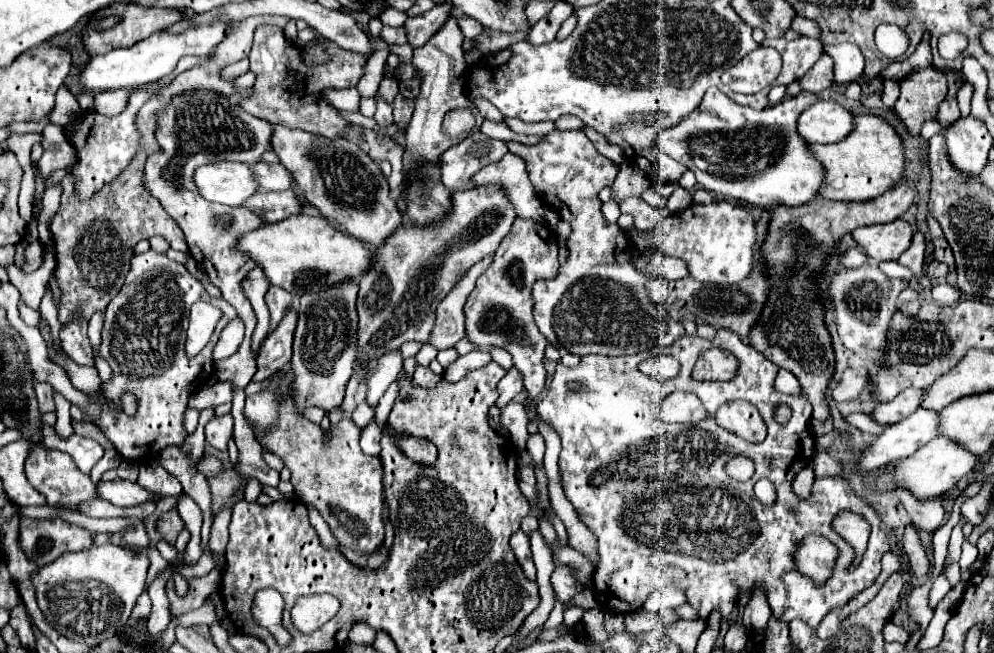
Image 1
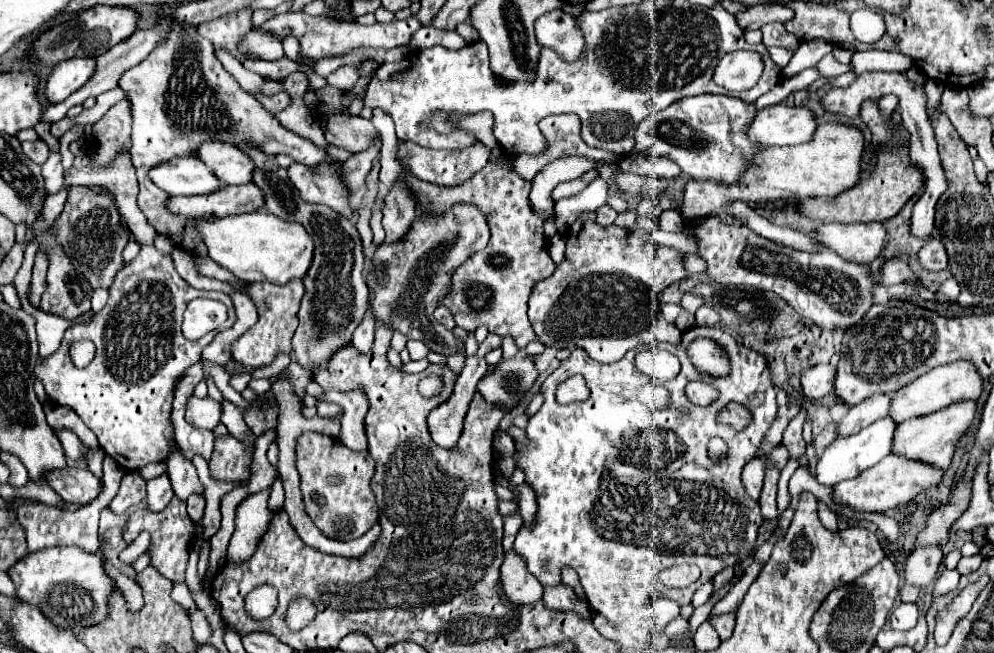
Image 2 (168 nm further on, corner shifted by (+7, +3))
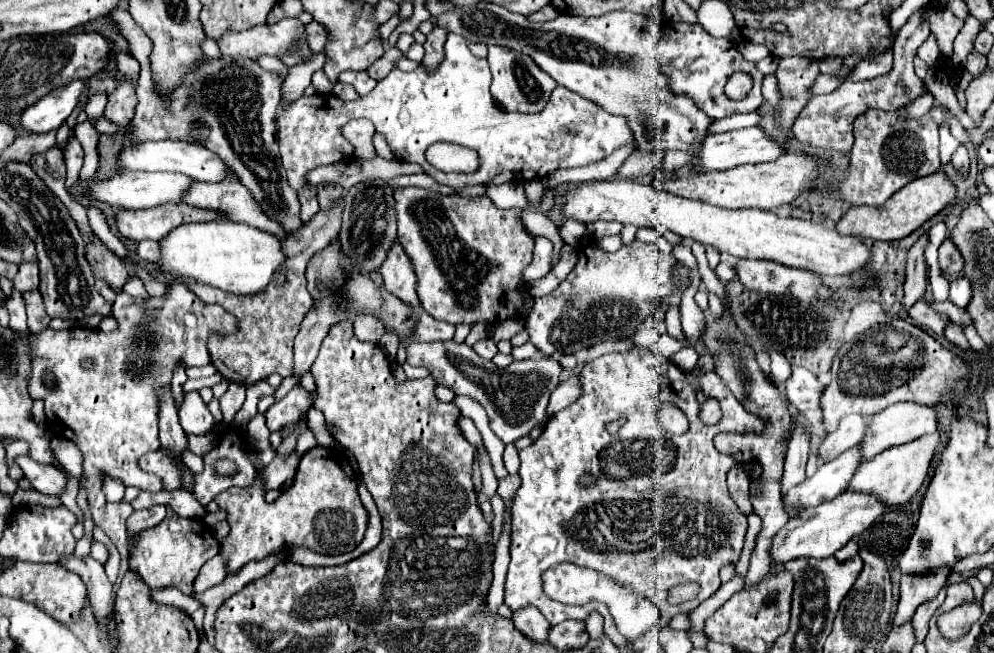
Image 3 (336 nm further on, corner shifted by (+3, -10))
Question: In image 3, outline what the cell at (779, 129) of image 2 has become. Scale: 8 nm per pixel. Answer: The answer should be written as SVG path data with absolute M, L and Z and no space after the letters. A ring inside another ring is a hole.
M753 126L753 128L745 128L745 130L733 130L733 132L723 132L723 134L707 136L707 140L703 144L703 150L699 154L699 158L701 158L699 166L705 172L729 170L733 166L749 164L749 162L753 162L753 164L755 162L773 162L775 158L779 158L779 154L785 154L785 144L775 140L775 138L771 138L759 126Z

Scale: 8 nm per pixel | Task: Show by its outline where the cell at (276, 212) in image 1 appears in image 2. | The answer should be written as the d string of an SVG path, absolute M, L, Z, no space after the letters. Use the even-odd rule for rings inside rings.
M227 185L219 191L195 197L169 197L165 203L171 215L223 217L251 213L263 207L263 195L255 185Z

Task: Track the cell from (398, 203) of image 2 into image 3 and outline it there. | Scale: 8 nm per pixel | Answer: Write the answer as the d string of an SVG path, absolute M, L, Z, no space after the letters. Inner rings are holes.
M393 242L391 252L380 267L380 273L386 290L403 298L403 302L419 308L419 298L415 294L415 270L411 270L411 262L407 254L403 254L403 246L399 246L399 242Z

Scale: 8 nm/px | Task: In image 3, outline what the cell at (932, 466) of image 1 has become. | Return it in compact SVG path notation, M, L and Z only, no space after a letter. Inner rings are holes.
M855 490L843 492L839 494L839 498L807 508L797 518L789 520L773 538L771 558L779 564L799 556L827 558L835 554L841 546L845 546L851 538L859 536L865 528L869 528L875 522L875 518L879 518L883 512L887 512L887 502L883 502L881 498L875 498L875 494L863 494Z

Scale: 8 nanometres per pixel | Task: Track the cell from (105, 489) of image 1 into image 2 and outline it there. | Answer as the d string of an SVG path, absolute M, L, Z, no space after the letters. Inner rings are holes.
M53 469L43 475L45 483L67 503L91 503L101 493L99 479L87 469Z

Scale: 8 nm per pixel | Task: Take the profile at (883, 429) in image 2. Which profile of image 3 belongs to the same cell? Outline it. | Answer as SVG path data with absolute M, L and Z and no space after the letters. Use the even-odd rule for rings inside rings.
M859 446L845 450L839 458L819 466L815 476L807 478L803 484L789 490L787 502L809 508L837 498L849 488L851 478L855 476L855 470L859 468L861 462L863 458Z

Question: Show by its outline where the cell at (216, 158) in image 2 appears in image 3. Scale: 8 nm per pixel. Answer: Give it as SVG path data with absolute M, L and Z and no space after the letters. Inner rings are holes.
M179 140L145 142L145 144L135 146L135 148L125 148L119 154L119 164L123 170L181 172L181 174L187 174L187 176L201 180L201 182L221 182L223 178L229 178L229 176L237 178L237 174L217 154L211 154L211 150L203 150L203 146L187 144L187 142L179 142Z

